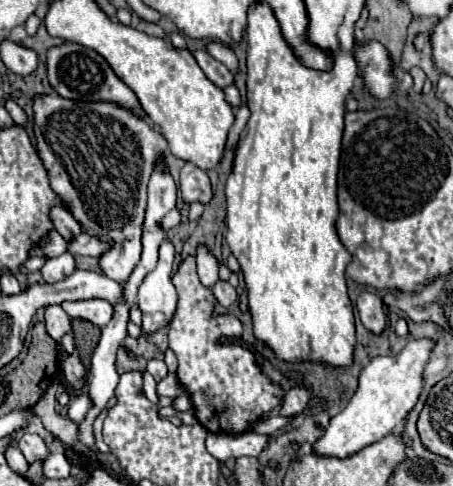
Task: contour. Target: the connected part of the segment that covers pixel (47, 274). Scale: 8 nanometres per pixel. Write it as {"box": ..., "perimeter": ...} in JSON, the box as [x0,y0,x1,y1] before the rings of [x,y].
{"box":[41,253,75,283],"perimeter":[[[63,253],[59,257],[53,257],[53,259],[47,259],[43,269],[41,269],[41,275],[45,279],[45,283],[55,283],[55,281],[61,281],[65,279],[67,275],[71,275],[75,271],[75,259],[71,253]]]}

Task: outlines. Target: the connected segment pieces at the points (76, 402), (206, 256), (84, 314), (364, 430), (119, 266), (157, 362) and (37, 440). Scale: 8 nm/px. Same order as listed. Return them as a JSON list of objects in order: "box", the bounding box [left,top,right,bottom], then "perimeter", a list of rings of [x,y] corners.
[{"box":[67,391,89,421],"perimeter":[[[85,391],[85,393],[81,393],[81,395],[77,395],[77,397],[73,399],[73,403],[69,405],[67,417],[73,419],[73,421],[79,421],[79,419],[85,417],[87,411],[89,411],[89,393]]]},{"box":[195,245,219,287],"perimeter":[[[199,245],[195,259],[197,259],[197,273],[199,273],[201,283],[205,287],[213,287],[215,281],[219,279],[219,261],[217,261],[217,257],[205,245]]]},{"box":[61,299,113,327],"perimeter":[[[85,299],[85,301],[63,301],[61,307],[73,319],[91,321],[97,327],[105,327],[113,315],[113,307],[105,299]]]},{"box":[313,339,433,457],"perimeter":[[[415,339],[405,345],[399,355],[373,357],[359,375],[359,385],[347,403],[347,407],[331,417],[325,433],[313,443],[313,453],[325,457],[351,457],[365,449],[365,445],[377,443],[393,433],[405,421],[407,413],[415,407],[423,387],[423,367],[429,359],[433,341]]]},{"box":[33,95,167,283],"perimeter":[[[35,95],[33,133],[37,139],[37,153],[49,173],[51,189],[79,221],[83,233],[93,235],[109,245],[109,249],[99,257],[99,267],[103,273],[117,283],[125,283],[141,257],[141,227],[147,207],[147,185],[153,173],[153,161],[163,157],[167,149],[165,137],[151,129],[149,123],[137,117],[131,109],[107,101],[77,103],[61,95]]]},{"box":[147,359,167,381],"perimeter":[[[151,359],[147,363],[147,371],[155,377],[155,381],[159,381],[159,379],[163,379],[167,375],[167,365],[163,363],[163,359]]]},{"box":[17,433,51,463],"perimeter":[[[25,433],[17,439],[17,447],[21,449],[21,453],[25,455],[27,463],[35,463],[35,461],[47,461],[51,451],[49,447],[45,445],[45,441],[39,437],[39,435],[31,435],[31,433]]]}]

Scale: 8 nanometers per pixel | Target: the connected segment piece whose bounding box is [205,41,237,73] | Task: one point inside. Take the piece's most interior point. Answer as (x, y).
(217, 50)

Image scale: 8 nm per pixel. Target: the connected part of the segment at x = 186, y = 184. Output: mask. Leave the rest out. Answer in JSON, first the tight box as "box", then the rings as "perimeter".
{"box":[179,163,213,203],"perimeter":[[[193,163],[183,165],[179,189],[181,189],[181,195],[187,203],[193,203],[193,201],[209,203],[213,197],[213,189],[211,189],[211,181],[209,181],[207,173]]]}

